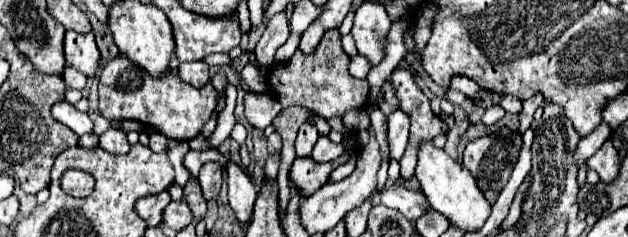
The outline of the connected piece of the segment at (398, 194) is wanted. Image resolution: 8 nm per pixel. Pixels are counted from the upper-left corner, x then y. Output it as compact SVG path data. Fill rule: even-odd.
M399 183L389 185L389 187L383 189L381 203L391 207L391 209L401 211L409 221L417 221L425 213L425 209L429 205L423 193L409 191L403 185L399 185Z

